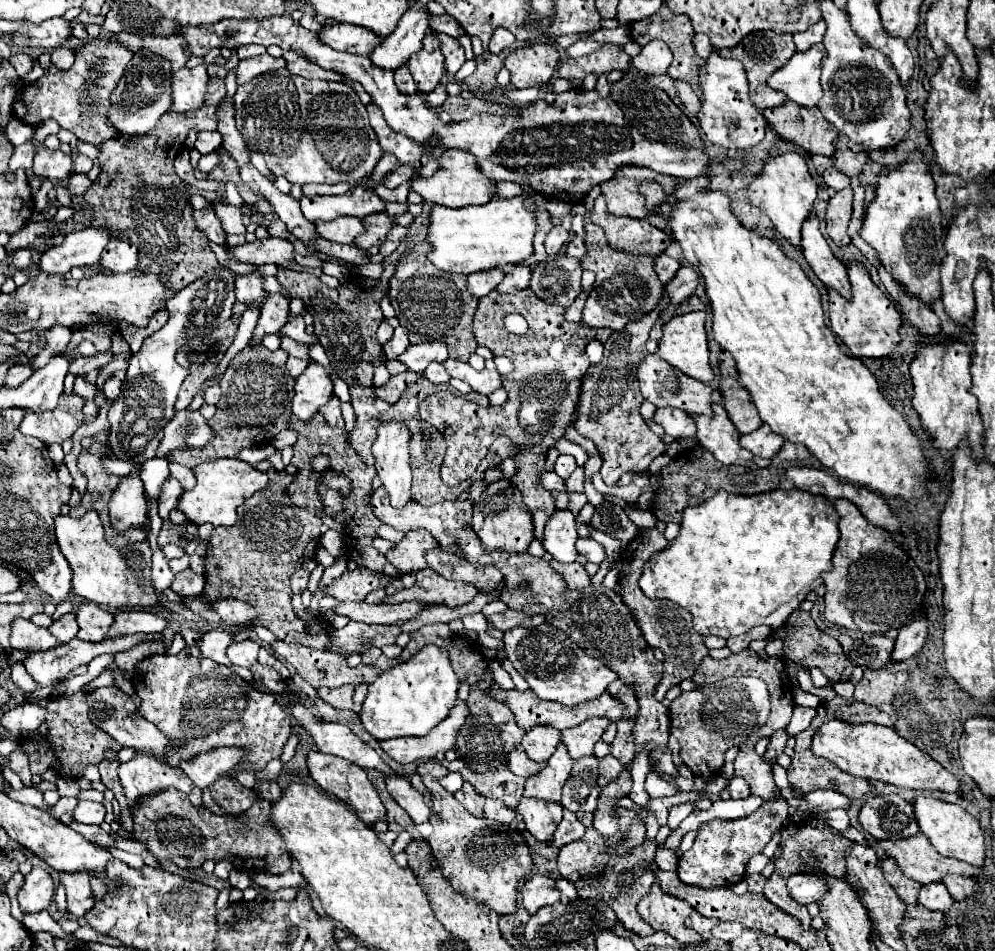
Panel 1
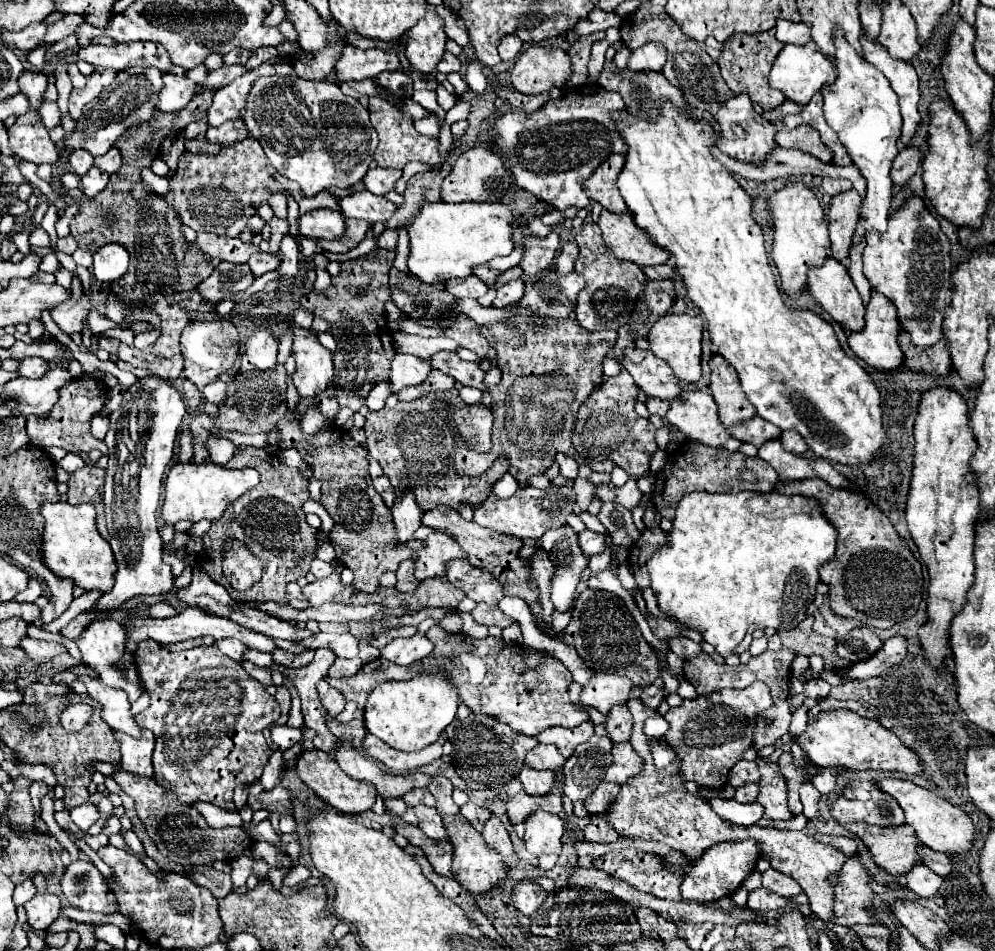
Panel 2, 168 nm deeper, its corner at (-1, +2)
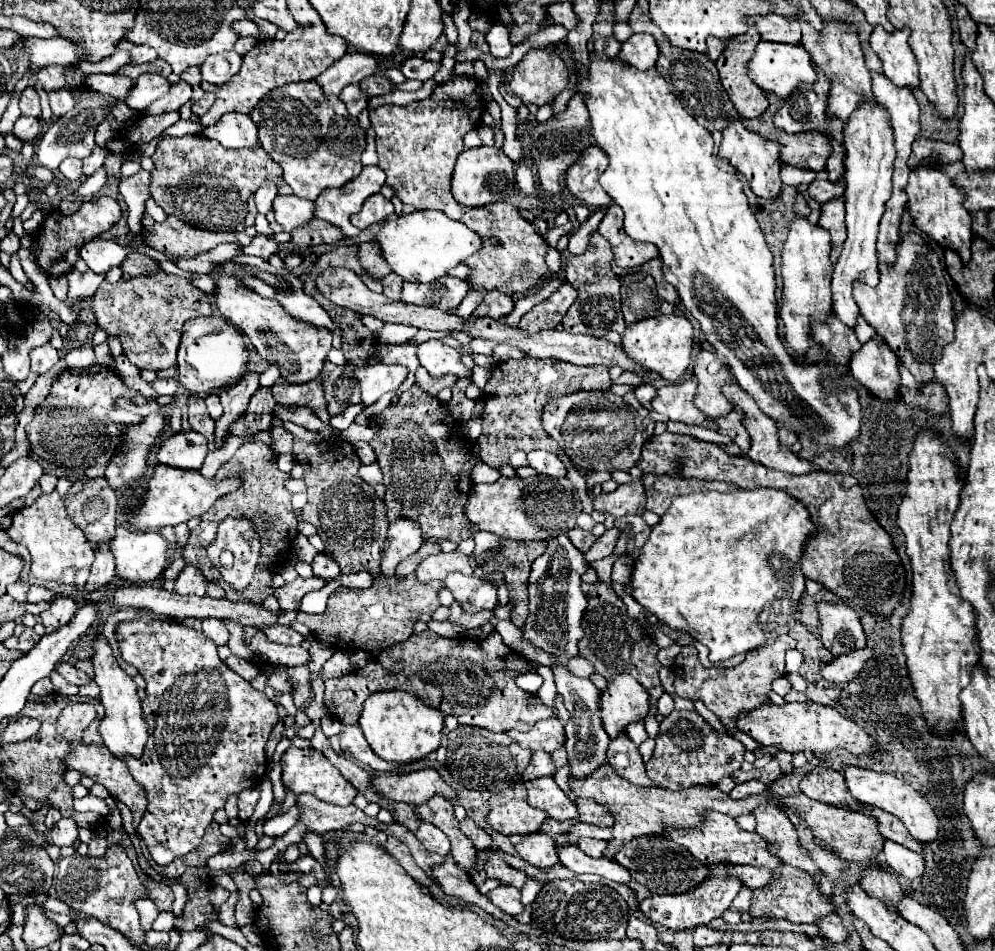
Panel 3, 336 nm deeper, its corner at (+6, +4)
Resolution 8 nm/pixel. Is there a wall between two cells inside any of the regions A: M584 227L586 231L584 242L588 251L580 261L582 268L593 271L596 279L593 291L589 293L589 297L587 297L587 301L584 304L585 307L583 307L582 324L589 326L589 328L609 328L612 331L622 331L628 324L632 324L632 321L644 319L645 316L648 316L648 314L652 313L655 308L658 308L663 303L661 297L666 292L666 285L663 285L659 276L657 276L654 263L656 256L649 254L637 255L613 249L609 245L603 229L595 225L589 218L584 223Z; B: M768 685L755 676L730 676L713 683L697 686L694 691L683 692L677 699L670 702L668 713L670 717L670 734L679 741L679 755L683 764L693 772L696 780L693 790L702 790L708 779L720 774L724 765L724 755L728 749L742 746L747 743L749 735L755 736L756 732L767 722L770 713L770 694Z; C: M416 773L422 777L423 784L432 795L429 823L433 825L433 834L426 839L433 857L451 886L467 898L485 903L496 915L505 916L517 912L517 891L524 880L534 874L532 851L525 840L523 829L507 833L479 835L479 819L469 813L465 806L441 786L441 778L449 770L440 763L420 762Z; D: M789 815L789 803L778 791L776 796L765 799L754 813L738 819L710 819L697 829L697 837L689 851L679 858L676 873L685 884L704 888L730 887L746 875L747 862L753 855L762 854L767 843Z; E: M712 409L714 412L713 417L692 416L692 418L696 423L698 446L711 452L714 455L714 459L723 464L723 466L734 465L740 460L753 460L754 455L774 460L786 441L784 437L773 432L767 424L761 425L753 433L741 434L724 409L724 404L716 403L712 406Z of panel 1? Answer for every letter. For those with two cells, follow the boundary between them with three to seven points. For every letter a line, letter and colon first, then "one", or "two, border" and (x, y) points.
A: one
B: one
C: one
D: one
E: two, border (741, 434), (739, 443), (753, 455)

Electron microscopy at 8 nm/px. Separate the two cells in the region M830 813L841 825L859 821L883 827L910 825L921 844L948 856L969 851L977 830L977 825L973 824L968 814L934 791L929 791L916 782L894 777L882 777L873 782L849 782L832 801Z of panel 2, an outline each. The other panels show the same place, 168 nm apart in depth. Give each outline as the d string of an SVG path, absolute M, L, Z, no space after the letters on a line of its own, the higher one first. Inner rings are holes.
M882 777L873 781L873 784L898 803L903 811L905 824L914 829L919 842L924 846L948 856L963 853L972 848L977 825L973 824L971 817L959 807L955 807L934 791L929 791L910 780Z
M852 781L832 801L830 813L841 825L865 822L883 827L905 824L902 809L870 781Z

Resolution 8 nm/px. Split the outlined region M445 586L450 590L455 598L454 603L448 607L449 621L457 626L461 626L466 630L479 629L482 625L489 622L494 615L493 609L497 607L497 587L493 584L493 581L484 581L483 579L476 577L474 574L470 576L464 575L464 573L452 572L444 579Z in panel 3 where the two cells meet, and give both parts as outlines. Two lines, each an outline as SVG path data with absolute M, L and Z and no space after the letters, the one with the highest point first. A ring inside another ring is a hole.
M452 572L444 582L455 601L468 613L493 610L497 607L498 591L493 581L484 581L474 574L467 576L464 573Z
M454 601L448 608L450 611L448 620L450 623L461 626L466 630L479 629L479 627L488 623L494 615L494 611L489 609L477 613L468 613L463 610L458 601Z

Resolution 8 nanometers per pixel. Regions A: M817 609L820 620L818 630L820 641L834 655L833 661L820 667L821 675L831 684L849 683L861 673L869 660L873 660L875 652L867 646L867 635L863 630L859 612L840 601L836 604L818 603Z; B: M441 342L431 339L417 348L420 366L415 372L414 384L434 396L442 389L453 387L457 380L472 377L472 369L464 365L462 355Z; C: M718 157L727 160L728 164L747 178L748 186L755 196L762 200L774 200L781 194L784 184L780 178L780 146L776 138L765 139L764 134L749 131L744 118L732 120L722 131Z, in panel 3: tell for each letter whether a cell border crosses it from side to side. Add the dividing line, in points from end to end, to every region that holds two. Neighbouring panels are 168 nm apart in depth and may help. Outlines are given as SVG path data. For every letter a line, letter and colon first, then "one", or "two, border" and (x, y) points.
A: two, border (866, 646), (838, 654), (834, 657)
B: two, border (420, 366), (433, 376), (449, 373), (458, 379)
C: one

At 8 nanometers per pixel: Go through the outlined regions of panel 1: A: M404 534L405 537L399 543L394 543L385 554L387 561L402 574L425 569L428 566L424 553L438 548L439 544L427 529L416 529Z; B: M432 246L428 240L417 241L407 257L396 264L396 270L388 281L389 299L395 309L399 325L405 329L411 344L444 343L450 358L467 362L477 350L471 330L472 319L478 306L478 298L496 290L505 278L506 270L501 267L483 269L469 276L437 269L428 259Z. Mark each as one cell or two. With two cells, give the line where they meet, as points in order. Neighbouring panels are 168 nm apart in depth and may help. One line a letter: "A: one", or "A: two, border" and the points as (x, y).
A: one
B: two, border (468, 276), (466, 287), (478, 297)

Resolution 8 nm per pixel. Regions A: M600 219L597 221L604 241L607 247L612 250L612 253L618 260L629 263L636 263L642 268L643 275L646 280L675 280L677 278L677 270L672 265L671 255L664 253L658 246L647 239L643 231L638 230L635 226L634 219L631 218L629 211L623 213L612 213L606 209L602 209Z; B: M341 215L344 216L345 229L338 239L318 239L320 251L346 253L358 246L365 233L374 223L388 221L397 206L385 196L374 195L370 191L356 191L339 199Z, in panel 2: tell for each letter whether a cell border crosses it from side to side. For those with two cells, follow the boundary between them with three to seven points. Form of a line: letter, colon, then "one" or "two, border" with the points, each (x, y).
A: two, border (671, 263), (646, 265), (642, 268)
B: two, border (345, 218), (362, 219), (371, 225)

